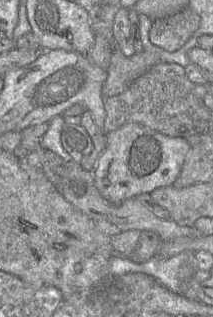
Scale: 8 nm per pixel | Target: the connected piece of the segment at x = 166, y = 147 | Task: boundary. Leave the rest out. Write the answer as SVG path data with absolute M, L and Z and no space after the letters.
M128 123L106 136L106 145L93 170L94 182L102 197L119 204L154 189L173 185L191 148L181 137L170 137L137 123Z

